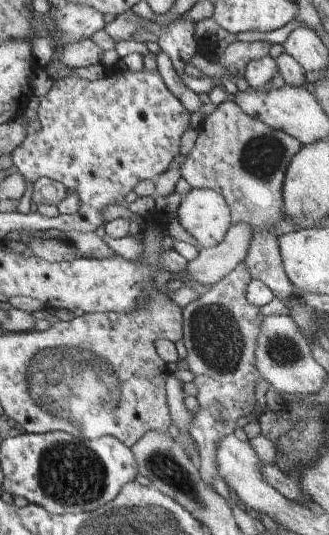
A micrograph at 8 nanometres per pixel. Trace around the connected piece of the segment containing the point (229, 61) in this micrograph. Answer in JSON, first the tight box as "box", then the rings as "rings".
{"box":[201,41,270,75],"rings":[[[234,41],[229,44],[221,57],[211,57],[205,49],[205,45],[201,45],[201,53],[214,63],[223,64],[227,68],[227,74],[243,75],[246,63],[268,55],[270,45],[262,41]]]}

